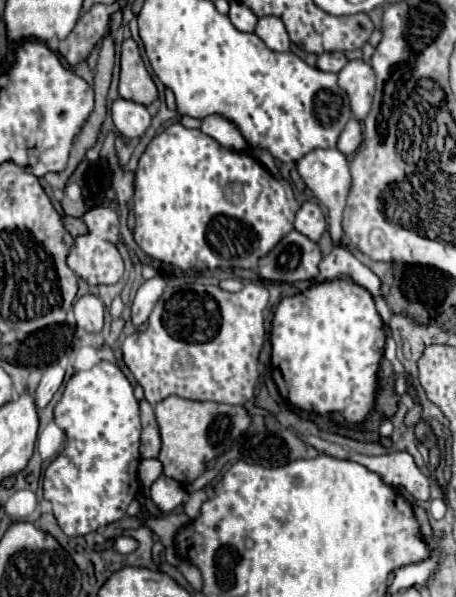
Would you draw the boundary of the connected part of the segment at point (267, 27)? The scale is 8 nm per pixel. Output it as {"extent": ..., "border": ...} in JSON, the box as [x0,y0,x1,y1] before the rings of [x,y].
{"extent":[255,16,291,52],"border":[[[275,16],[259,18],[255,34],[267,44],[267,48],[271,48],[275,52],[287,52],[289,46],[291,46],[283,22],[279,18],[275,18]]]}

